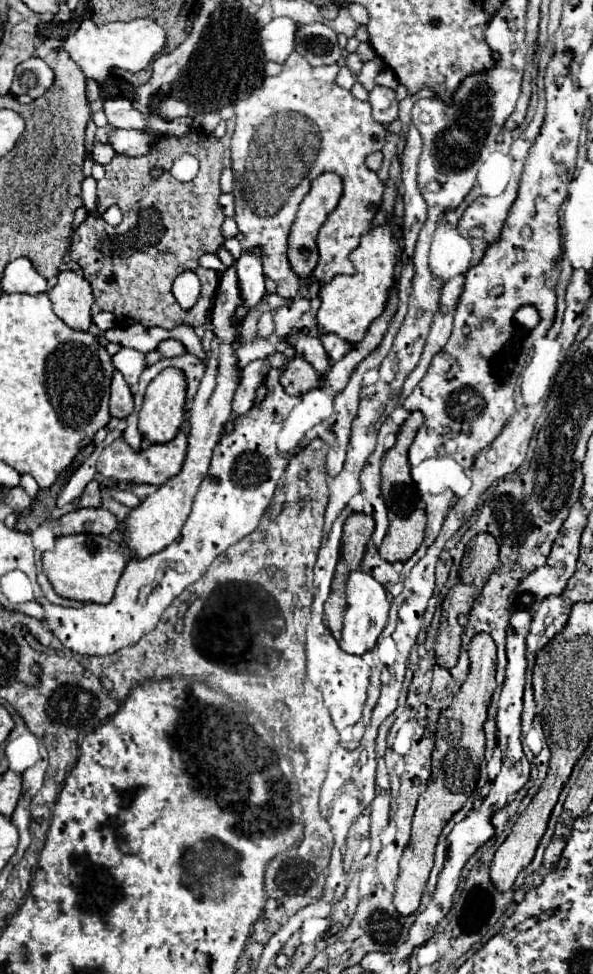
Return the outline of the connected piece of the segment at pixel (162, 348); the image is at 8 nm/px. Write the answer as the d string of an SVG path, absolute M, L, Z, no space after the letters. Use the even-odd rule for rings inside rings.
M167 339L167 341L161 341L161 343L157 345L157 351L159 351L163 357L175 357L175 355L183 355L185 347L183 347L183 343L179 343L179 341L175 341L175 339Z

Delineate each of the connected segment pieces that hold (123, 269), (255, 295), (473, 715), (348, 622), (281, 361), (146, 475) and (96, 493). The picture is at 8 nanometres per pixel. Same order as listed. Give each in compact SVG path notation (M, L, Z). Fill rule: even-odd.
M187 135L187 139L161 137L149 155L141 155L141 157L115 155L115 159L111 159L111 163L105 167L105 177L101 181L97 181L97 213L101 215L109 205L119 205L123 211L123 221L119 225L111 227L101 217L87 215L87 219L73 231L69 257L79 263L83 277L91 283L97 307L101 311L113 313L117 327L141 323L145 327L171 329L177 323L189 323L193 327L199 327L207 321L209 309L211 309L211 299L215 295L215 287L219 285L219 275L213 269L203 269L199 265L199 257L207 251L215 253L225 241L225 237L221 233L225 215L219 209L221 171L223 171L221 141L211 143L211 139L195 139L195 135ZM183 153L191 153L199 159L199 173L189 183L181 183L175 177L171 177L171 173L169 173L173 161ZM153 167L161 167L165 173L159 179L151 179L149 171ZM183 271L193 271L201 281L199 301L189 311L183 311L171 293L175 277Z
M253 247L243 251L243 255L235 261L235 269L239 275L239 287L243 291L243 311L239 315L247 315L265 295L265 275L261 263L261 247Z
M479 633L471 639L469 659L471 659L471 667L469 667L469 675L467 675L465 683L461 685L459 693L455 695L453 703L449 705L449 709L445 709L439 715L431 777L429 777L425 793L419 795L415 817L413 817L411 839L401 857L401 869L399 869L399 877L395 883L393 905L405 917L417 911L421 895L427 885L427 879L429 879L429 871L433 867L437 837L443 831L443 827L447 825L447 821L465 805L465 801L475 791L479 765L483 763L483 753L485 753L483 725L487 721L491 695L497 687L495 679L497 653L495 653L495 643L487 633Z
M353 571L347 579L347 611L343 617L343 637L339 641L339 647L351 655L363 655L365 651L373 649L379 633L387 625L387 613L389 601L385 597L383 585L377 583L369 573Z
M273 353L265 359L257 359L257 361L251 361L249 365L245 365L241 371L239 387L233 397L233 413L243 415L243 411L247 411L247 407L251 407L255 393L257 393L259 385L263 383L267 371L273 367L283 367L287 361L289 359L283 353Z
M179 431L175 439L169 443L151 443L149 447L141 451L133 451L123 437L115 439L111 445L107 445L97 461L97 471L111 479L111 481L123 481L129 485L139 485L139 483L149 483L149 485L163 485L171 477L175 477L181 471L183 459L187 453L187 435Z
M91 481L85 489L83 489L83 493L81 493L81 507L97 507L97 505L101 505L101 485L97 483L97 481Z

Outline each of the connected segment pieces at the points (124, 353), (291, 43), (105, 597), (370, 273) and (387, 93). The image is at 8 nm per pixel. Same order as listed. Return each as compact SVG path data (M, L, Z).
M119 349L113 357L113 367L125 377L125 381L129 385L137 385L141 371L147 367L145 363L145 355L141 351L135 349Z
M277 17L261 29L261 49L267 61L283 63L295 49L295 27L297 23L287 17Z
M65 535L55 541L51 551L43 553L43 573L51 581L57 595L73 599L73 601L91 601L91 603L109 603L113 599L119 577L123 575L123 567L127 565L127 557L119 543L107 539L105 535Z
M381 225L363 235L357 249L349 253L355 275L335 275L319 287L321 307L315 313L315 323L325 333L335 333L347 343L359 343L369 323L383 313L389 289L395 285L395 269L401 263L401 231L391 225Z
M375 85L373 91L369 93L369 103L373 107L373 119L375 121L389 125L391 121L397 119L397 99L395 99L393 89Z

